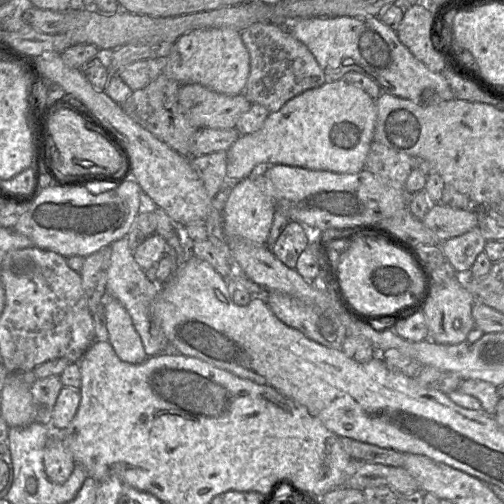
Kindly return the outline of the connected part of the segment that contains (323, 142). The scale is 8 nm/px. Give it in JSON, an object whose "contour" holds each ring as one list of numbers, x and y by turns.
{"contour":[[342,78,325,82,320,87,300,93,287,101,277,112,270,113,258,131,241,135,227,150,227,178,241,180,253,175,262,175,263,169,260,168,278,164,334,173,358,173,364,169,373,141,376,118,375,100,364,90]]}

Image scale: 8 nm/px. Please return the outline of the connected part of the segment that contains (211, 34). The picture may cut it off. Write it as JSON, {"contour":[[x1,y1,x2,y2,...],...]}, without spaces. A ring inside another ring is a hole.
{"contour":[[229,27,198,29,182,35,173,44,165,72,180,85,200,84,221,94,237,95,245,90,250,56,240,31]]}

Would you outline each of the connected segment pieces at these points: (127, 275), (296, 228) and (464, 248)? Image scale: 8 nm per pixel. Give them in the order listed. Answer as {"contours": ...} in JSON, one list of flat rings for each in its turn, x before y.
{"contours":[[[127,236,122,237,111,244,112,254,110,267,107,273,107,296,112,296,119,300,128,311,133,325,139,334,147,357,166,352,159,347,150,334,150,311,151,305,161,289,163,283,150,281,147,279,144,270,135,261,133,252,128,244]],[[291,221,272,246,273,254,287,267,295,269,300,254,308,245,308,233,300,223]],[[477,226,463,235,441,242,439,246,453,269,458,274,468,275,476,257,484,251,486,242]]]}

